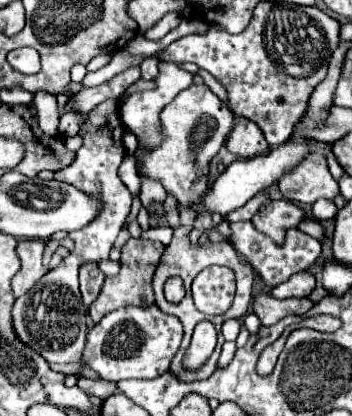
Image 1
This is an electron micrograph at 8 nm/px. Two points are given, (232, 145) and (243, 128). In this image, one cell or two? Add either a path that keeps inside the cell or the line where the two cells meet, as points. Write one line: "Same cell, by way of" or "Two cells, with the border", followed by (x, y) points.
Same cell, by way of (239, 136)

